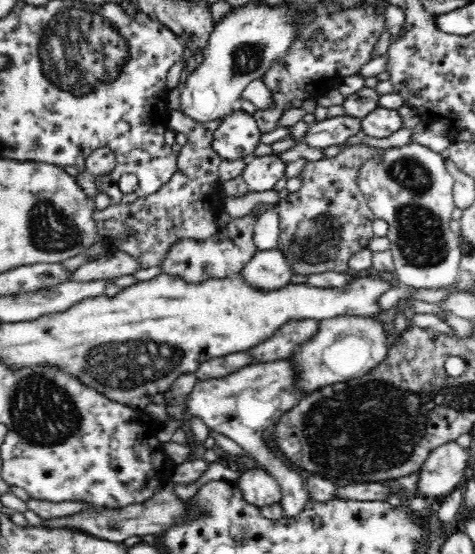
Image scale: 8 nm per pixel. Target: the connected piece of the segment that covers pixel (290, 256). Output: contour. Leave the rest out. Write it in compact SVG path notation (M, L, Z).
M351 145L343 149L335 158L321 158L316 161L309 161L302 173L303 186L295 192L291 192L280 200L278 213L280 219L279 242L276 249L282 254L292 274L307 276L327 271L345 273L347 260L366 248L370 240L374 238L372 223L375 220L365 196L357 187L357 170L371 156L379 156L383 148L371 148L369 145Z

